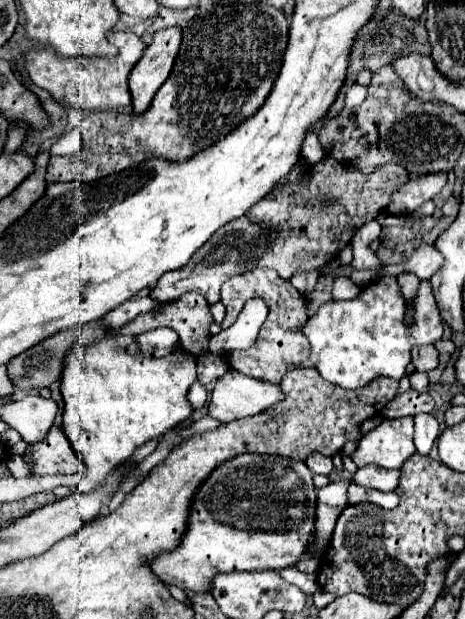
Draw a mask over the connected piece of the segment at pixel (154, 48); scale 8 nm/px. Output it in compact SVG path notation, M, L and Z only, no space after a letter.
M166 27L154 33L148 49L144 51L146 55L140 59L140 65L132 69L130 77L134 113L142 113L144 109L148 109L160 85L168 79L168 73L172 71L172 65L178 57L180 41L180 27Z

